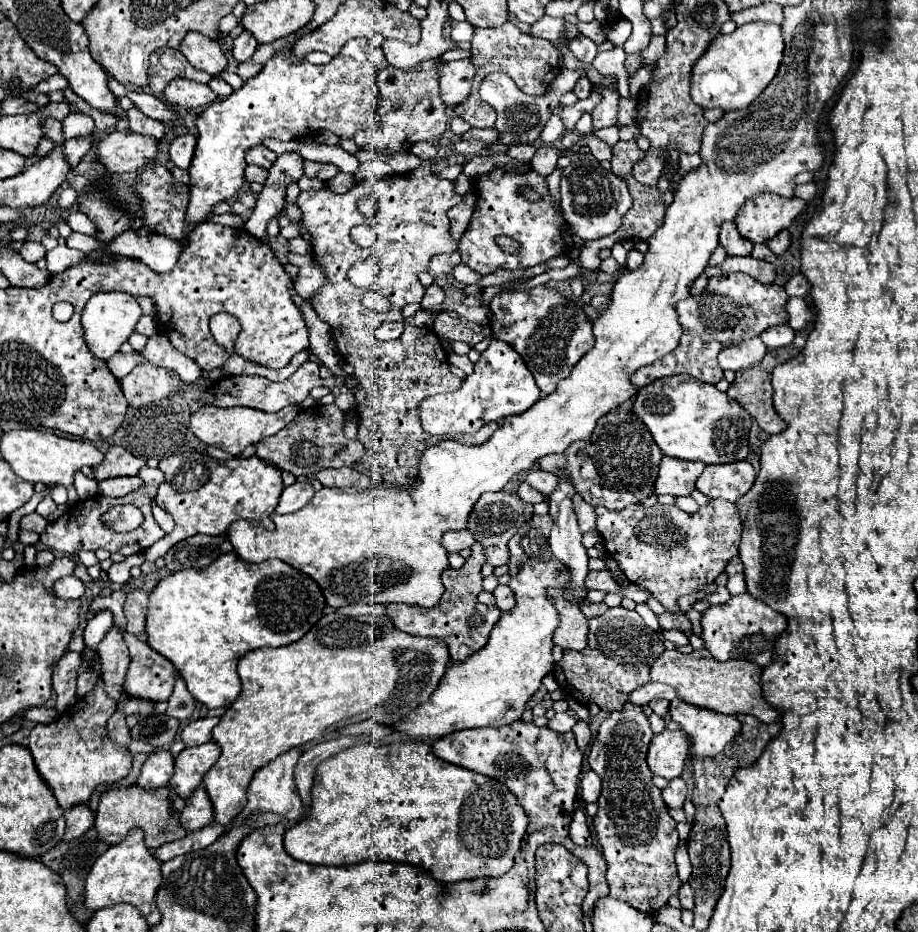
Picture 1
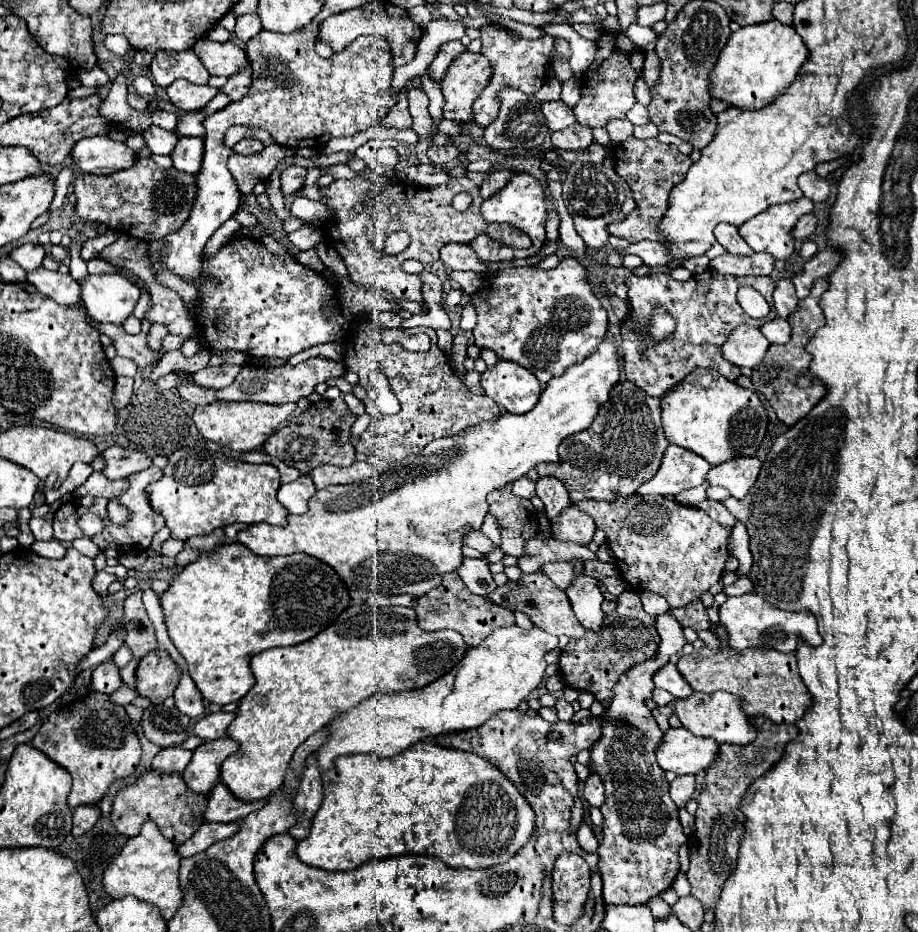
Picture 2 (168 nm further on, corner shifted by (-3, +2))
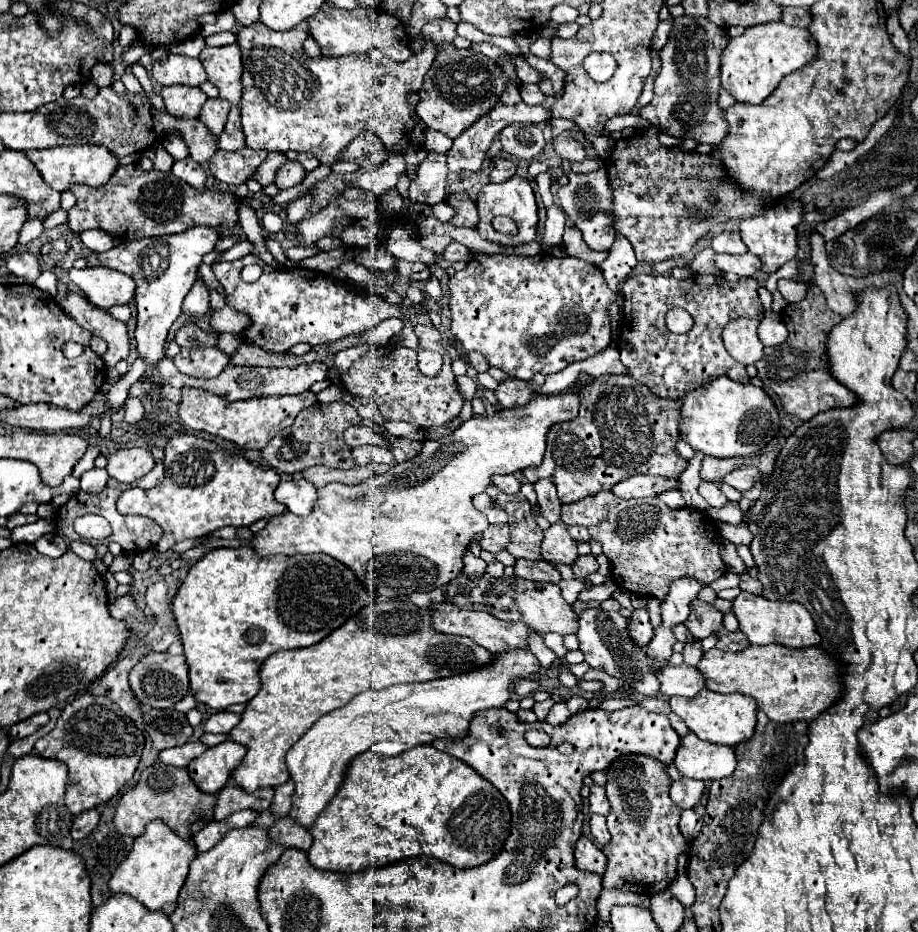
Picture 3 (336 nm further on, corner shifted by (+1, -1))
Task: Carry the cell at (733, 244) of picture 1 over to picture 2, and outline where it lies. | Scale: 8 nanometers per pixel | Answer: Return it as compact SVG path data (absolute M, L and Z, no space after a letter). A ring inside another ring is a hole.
M717 225L715 229L715 239L727 249L727 253L731 255L751 255L753 249L743 241L743 237L739 235L735 225Z

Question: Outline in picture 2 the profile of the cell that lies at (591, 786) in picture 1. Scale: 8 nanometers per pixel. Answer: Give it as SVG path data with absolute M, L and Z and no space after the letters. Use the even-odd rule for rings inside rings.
M591 773L583 785L583 797L587 799L587 803L591 807L601 807L603 801L605 801L605 795L603 795L603 781Z

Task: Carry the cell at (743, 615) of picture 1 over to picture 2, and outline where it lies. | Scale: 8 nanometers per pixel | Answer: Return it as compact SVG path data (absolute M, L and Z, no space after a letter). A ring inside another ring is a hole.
M745 593L739 597L727 597L727 601L719 607L719 623L727 631L727 645L741 653L745 649L775 649L781 653L793 653L797 647L797 639L803 637L809 645L819 645L821 637L817 631L817 621L811 617L807 611L791 613L791 611L781 611L763 597L755 593Z

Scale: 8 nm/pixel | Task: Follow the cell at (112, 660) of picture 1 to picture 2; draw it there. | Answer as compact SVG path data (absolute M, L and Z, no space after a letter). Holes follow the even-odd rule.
M121 683L121 687L119 689L115 689L109 697L111 697L111 701L115 701L117 705L129 705L129 703L133 703L133 699L137 697L139 693L137 693L137 689L135 687L129 687L127 683Z

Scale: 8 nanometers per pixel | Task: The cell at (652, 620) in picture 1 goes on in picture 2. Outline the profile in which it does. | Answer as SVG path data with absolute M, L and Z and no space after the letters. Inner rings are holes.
M673 661L665 663L653 675L653 683L655 683L655 687L669 691L675 699L681 699L681 697L687 697L687 695L693 693L693 689L687 685L687 681L683 681L683 677L679 677L679 671L677 671L677 667L675 667Z

